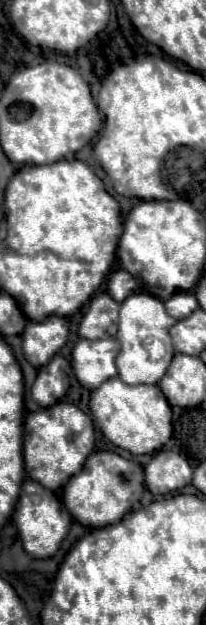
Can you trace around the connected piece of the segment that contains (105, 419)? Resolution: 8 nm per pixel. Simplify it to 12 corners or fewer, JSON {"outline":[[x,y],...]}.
{"outline":[[113,377],[91,393],[103,435],[133,455],[173,436],[157,385]]}

